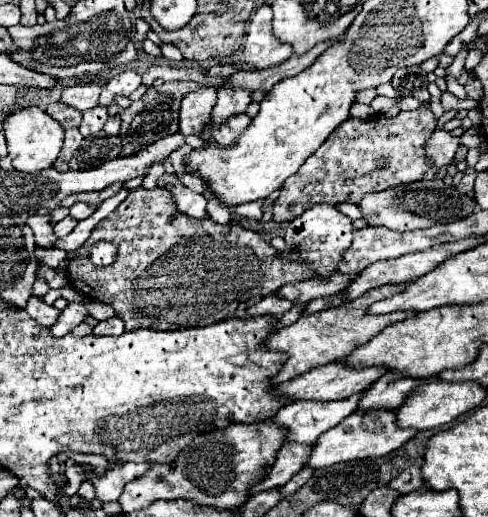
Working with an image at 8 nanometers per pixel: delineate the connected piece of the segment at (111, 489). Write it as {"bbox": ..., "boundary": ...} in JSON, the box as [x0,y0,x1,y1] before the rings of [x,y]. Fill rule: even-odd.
{"bbox":[86,463,150,501],"boundary":[[[124,463],[122,467],[110,469],[104,477],[94,477],[92,471],[86,471],[88,481],[96,487],[96,497],[102,501],[118,501],[122,489],[132,479],[138,479],[148,471],[150,463]]]}

